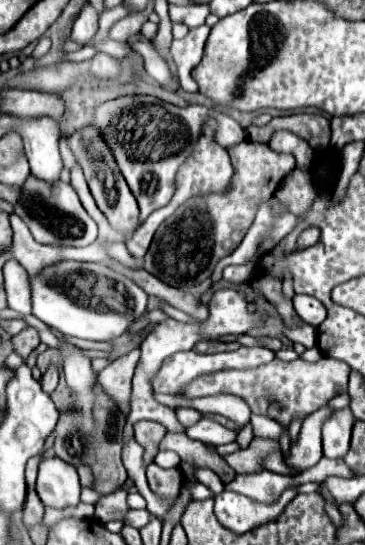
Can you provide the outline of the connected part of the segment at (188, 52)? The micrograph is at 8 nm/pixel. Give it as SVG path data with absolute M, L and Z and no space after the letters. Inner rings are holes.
M208 26L192 28L186 38L174 40L172 46L170 46L172 58L174 58L176 68L178 68L178 74L180 74L180 86L182 86L184 92L192 92L192 94L198 92L198 84L192 80L190 72L202 60L202 50L204 50L208 32L210 32Z

